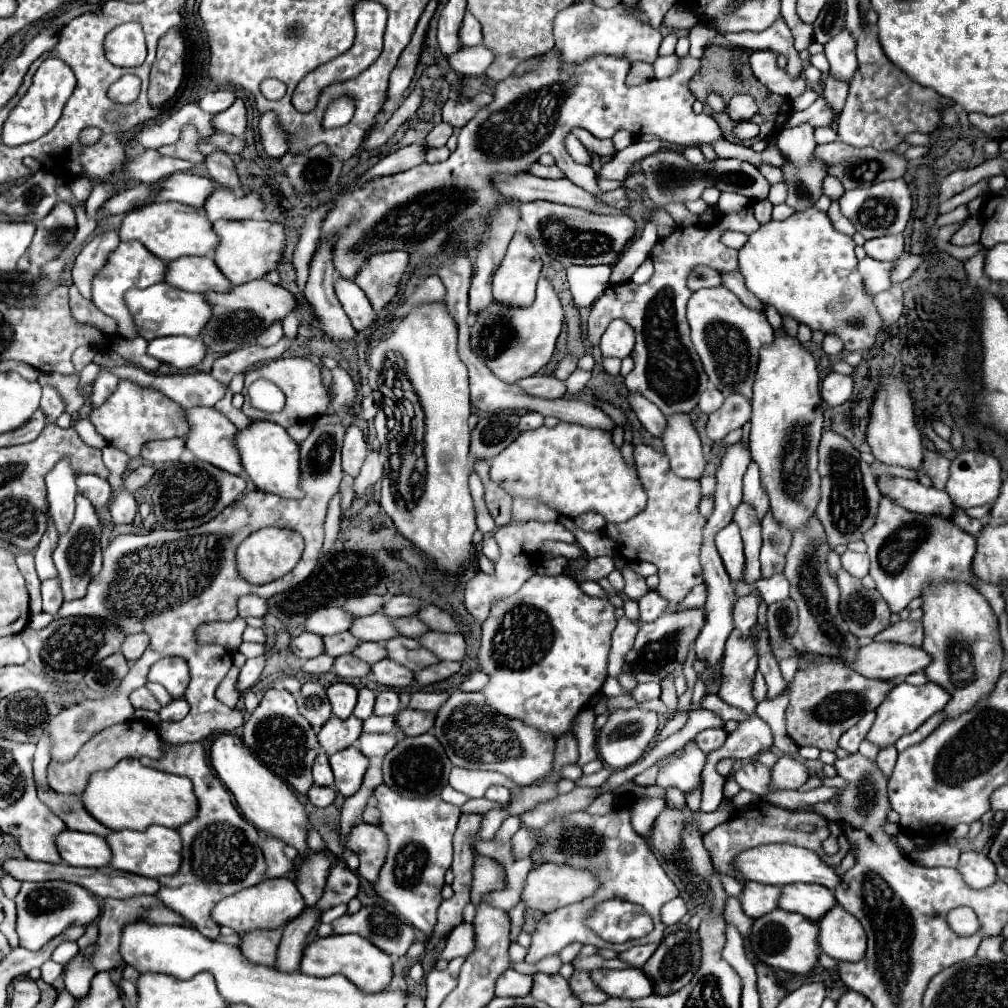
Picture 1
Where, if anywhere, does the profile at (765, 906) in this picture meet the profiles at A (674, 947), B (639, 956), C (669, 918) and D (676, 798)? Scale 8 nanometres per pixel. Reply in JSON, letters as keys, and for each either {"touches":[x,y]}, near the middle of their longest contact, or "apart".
{"A":"apart","B":"apart","C":"apart","D":"apart"}

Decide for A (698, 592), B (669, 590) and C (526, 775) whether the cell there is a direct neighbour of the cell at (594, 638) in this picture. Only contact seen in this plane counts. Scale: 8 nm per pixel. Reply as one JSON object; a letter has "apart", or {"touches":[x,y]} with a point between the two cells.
{"A":"apart","B":"apart","C":{"touches":[515,717]}}

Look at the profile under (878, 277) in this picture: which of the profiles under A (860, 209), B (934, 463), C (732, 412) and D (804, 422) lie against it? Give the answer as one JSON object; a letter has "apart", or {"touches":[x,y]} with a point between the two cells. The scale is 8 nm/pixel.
{"A":"apart","B":"apart","C":"apart","D":"apart"}

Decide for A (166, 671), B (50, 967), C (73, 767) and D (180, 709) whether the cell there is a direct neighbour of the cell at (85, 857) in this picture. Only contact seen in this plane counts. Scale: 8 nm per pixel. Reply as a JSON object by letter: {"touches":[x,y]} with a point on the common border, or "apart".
{"A":"apart","B":"apart","C":"apart","D":"apart"}

